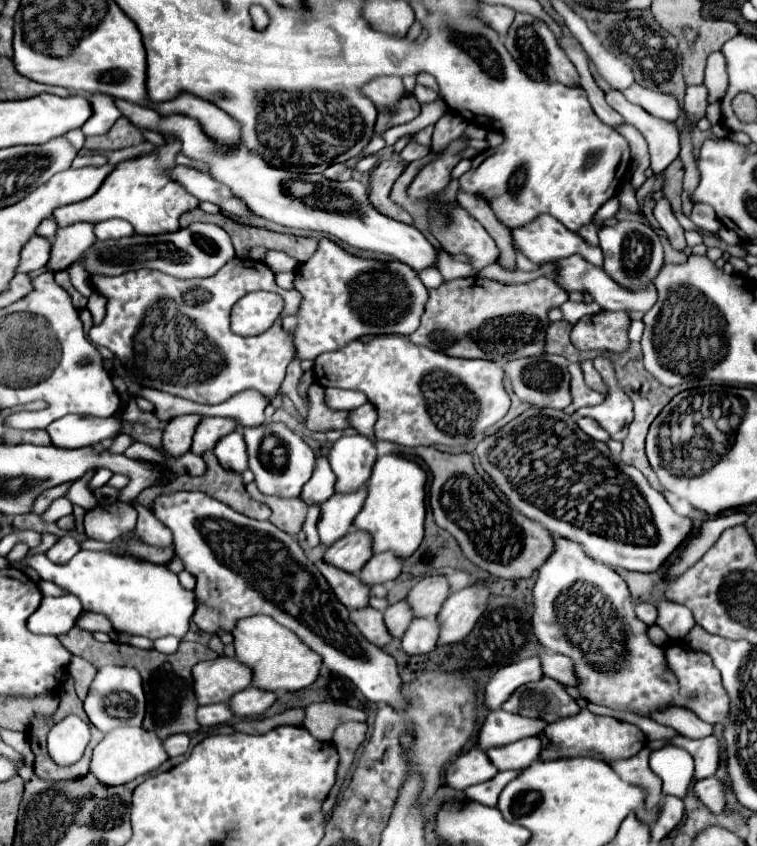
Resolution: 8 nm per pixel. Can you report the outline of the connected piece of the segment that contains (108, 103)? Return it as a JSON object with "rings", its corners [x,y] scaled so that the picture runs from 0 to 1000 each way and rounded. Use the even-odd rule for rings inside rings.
{"rings":[[[123,111],[118,118],[123,123],[123,137],[107,154],[112,161],[136,161],[147,154],[160,134],[152,128],[152,116],[144,111]]]}

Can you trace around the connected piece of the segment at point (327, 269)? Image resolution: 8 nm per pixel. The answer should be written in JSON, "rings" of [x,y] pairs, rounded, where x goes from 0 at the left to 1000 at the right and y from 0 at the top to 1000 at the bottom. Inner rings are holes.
{"rings":[[[424,284],[419,298],[390,322],[390,340],[400,350],[395,374],[382,374],[376,390],[387,392],[392,421],[416,426],[416,421],[448,414],[477,397],[532,395],[554,388],[554,376],[564,357],[564,340],[551,322],[530,310],[480,307],[458,300],[437,284]]]}

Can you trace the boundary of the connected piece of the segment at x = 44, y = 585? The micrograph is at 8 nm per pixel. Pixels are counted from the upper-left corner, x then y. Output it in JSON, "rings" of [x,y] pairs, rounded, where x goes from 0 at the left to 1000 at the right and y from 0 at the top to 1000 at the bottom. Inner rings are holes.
{"rings":[[[52,686],[52,697],[54,697],[57,704],[83,704],[83,702],[91,702],[81,693],[75,693],[70,688],[62,688],[62,686]]]}

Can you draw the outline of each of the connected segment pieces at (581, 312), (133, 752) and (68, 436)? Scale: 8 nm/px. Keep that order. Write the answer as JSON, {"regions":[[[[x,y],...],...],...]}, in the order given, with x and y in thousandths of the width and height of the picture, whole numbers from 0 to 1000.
{"regions":[[[[746,357],[744,362],[741,362],[741,369],[744,369],[744,376],[746,378],[752,378],[754,383],[762,383],[770,374],[775,374],[775,371],[789,371],[794,364],[789,362],[789,359],[773,359],[773,357],[768,357],[768,359],[760,359],[760,357]]],[[[152,861],[149,865],[141,865],[139,872],[125,882],[118,910],[125,913],[136,927],[157,929],[210,908],[221,896],[223,894],[215,884],[215,875],[207,870],[207,865],[192,861]]],[[[83,492],[83,496],[73,496],[73,501],[65,501],[59,508],[70,527],[96,532],[160,513],[160,494],[125,496],[123,492]]]]}

